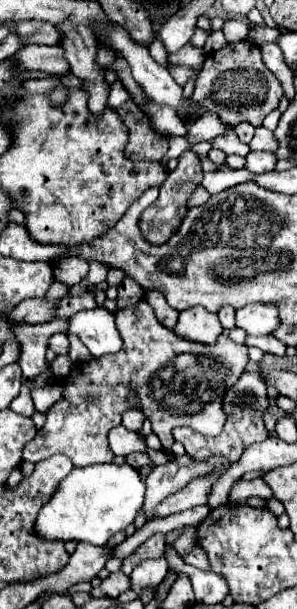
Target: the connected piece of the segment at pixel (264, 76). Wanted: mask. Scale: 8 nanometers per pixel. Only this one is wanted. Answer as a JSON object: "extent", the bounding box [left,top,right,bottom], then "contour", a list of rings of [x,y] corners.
{"extent":[193,41,281,127],"contour":[[[251,41],[231,43],[207,55],[193,91],[193,101],[199,101],[207,109],[219,113],[219,117],[229,125],[237,125],[241,121],[249,121],[255,127],[261,125],[267,113],[271,113],[279,105],[279,99],[281,85],[265,67],[261,49]]]}

